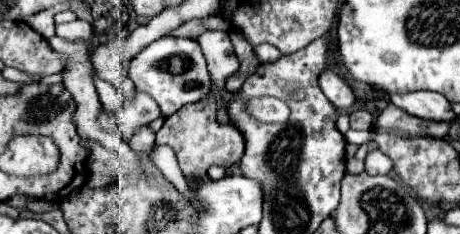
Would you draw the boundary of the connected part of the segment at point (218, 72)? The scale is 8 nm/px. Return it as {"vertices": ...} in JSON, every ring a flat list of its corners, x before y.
{"vertices":[[205,31,205,37,205,47,201,45,201,49,207,59,211,81,219,89,223,89,225,79,239,69,239,61,233,53,233,45,229,41,227,31]]}

